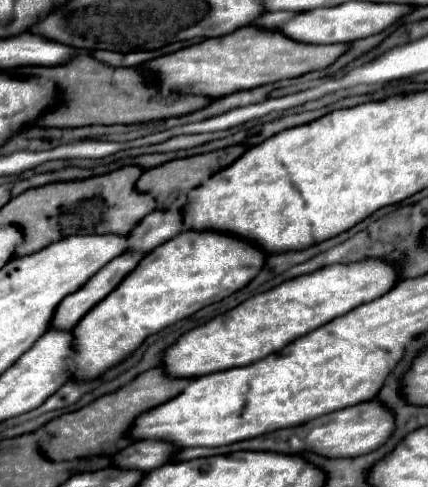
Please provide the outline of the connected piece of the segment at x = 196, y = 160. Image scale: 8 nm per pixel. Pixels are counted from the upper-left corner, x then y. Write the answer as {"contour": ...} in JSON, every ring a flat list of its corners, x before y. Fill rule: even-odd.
{"contour":[[225,148,201,156,171,160,157,168,149,168,141,174,135,188,137,192,149,192,153,196,161,194,165,198,179,190,181,180,181,194,183,194,197,188,203,180,207,180,209,176,213,176,223,168,227,168]]}

